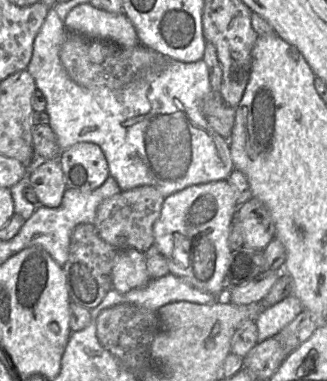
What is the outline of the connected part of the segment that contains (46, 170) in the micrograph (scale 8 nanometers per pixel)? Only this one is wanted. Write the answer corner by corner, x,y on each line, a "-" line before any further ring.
59,159
47,160
39,165
30,174
29,180
41,206
60,206
67,187

